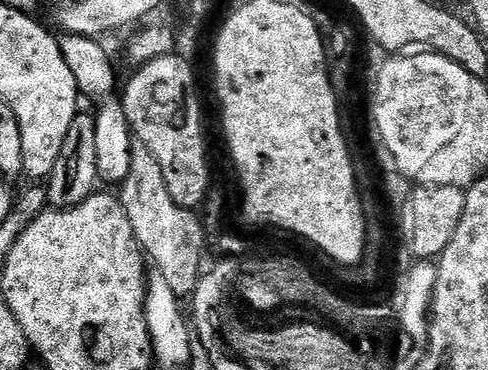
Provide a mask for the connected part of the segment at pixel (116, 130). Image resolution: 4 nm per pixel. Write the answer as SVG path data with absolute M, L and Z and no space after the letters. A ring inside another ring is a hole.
M64 33L57 38L57 41L63 59L69 64L70 71L74 74L75 83L81 96L87 100L89 98L96 107L94 116L98 179L101 182L106 181L113 185L119 185L130 171L130 155L134 139L126 119L123 100L117 93L118 81L116 85L112 61L107 51L100 45L102 43L95 38ZM115 89L116 94L114 94Z

